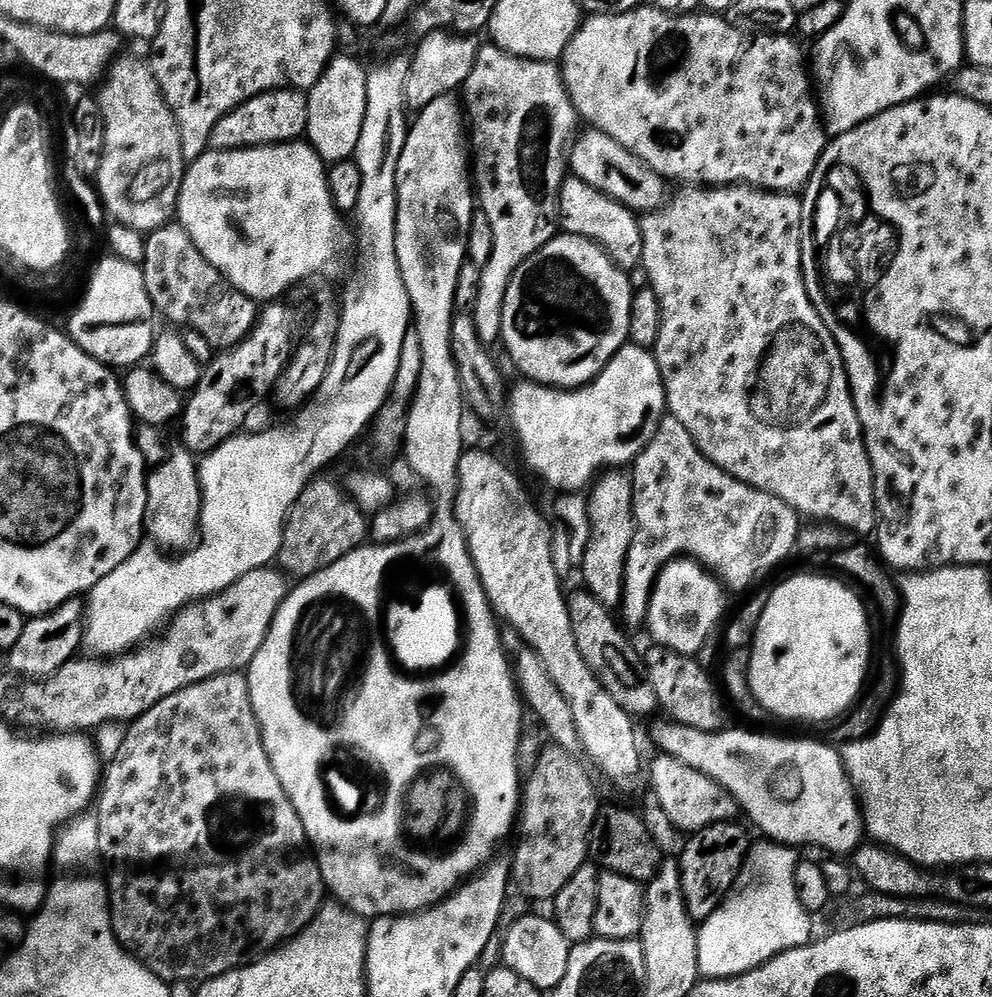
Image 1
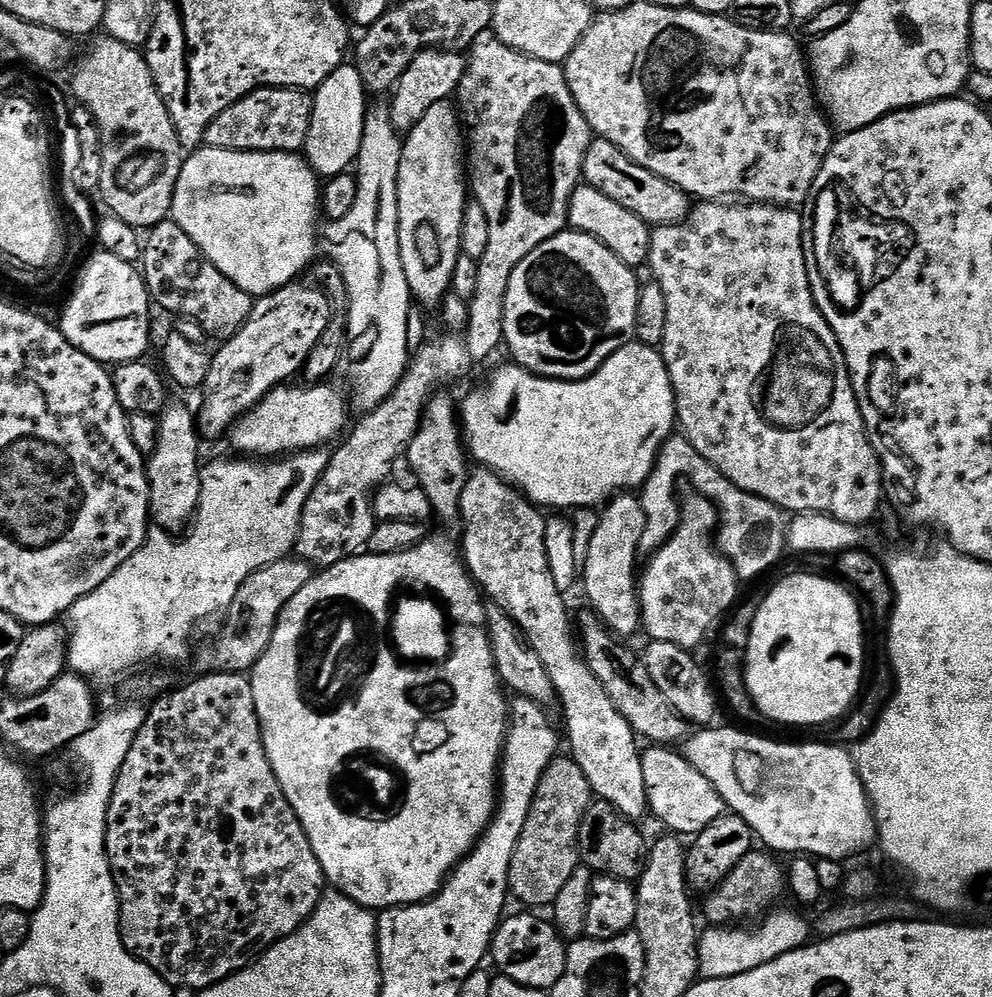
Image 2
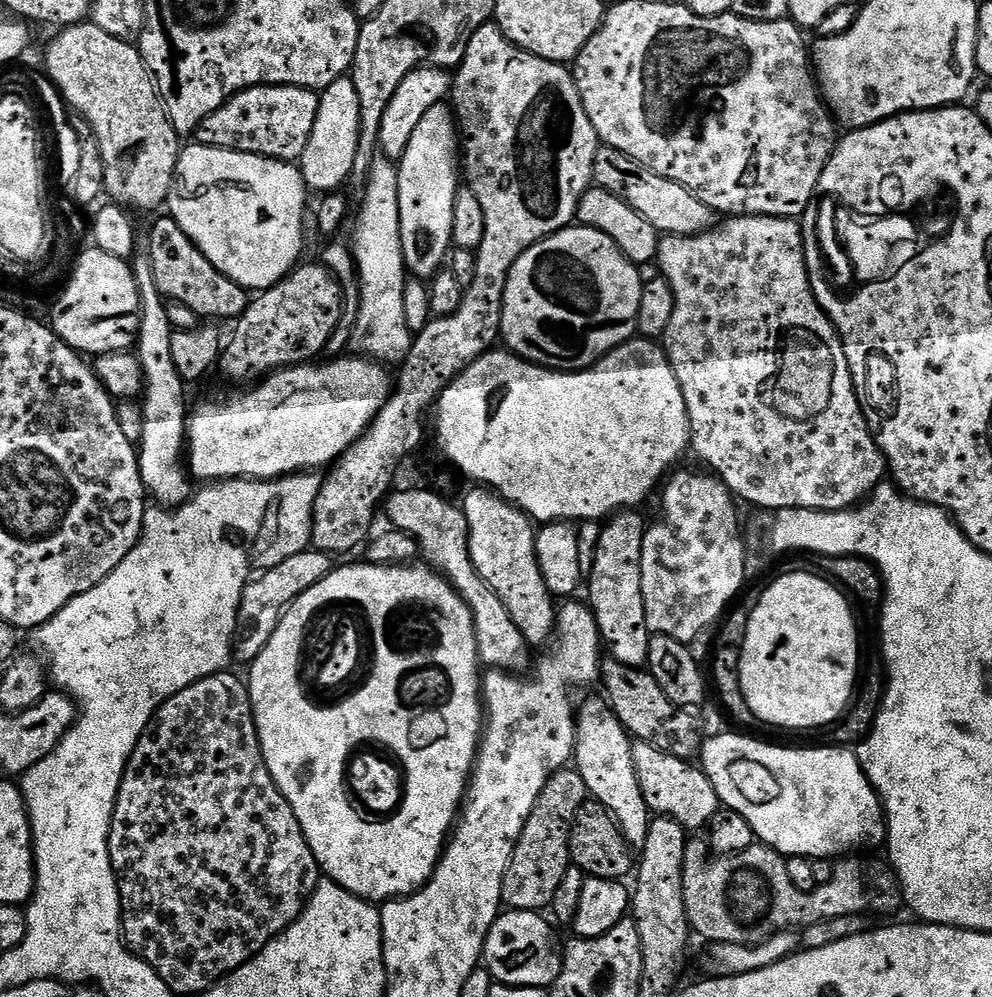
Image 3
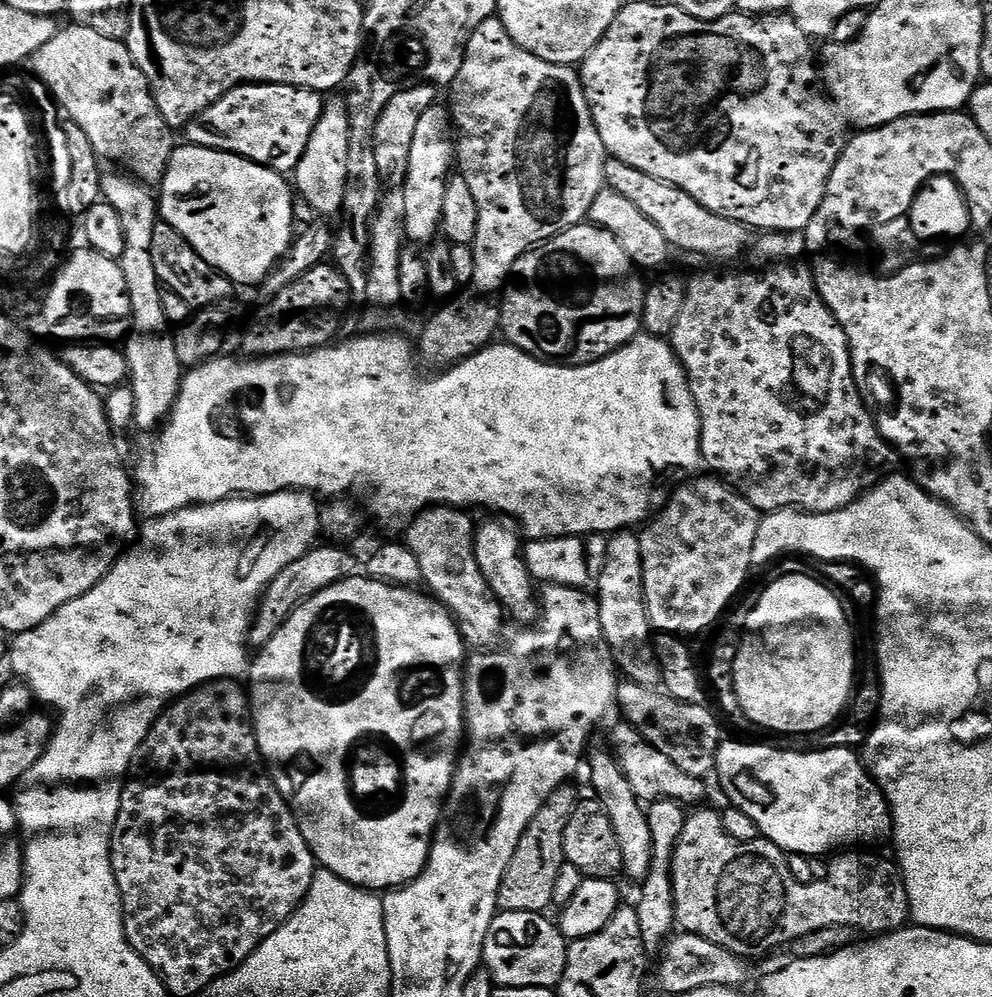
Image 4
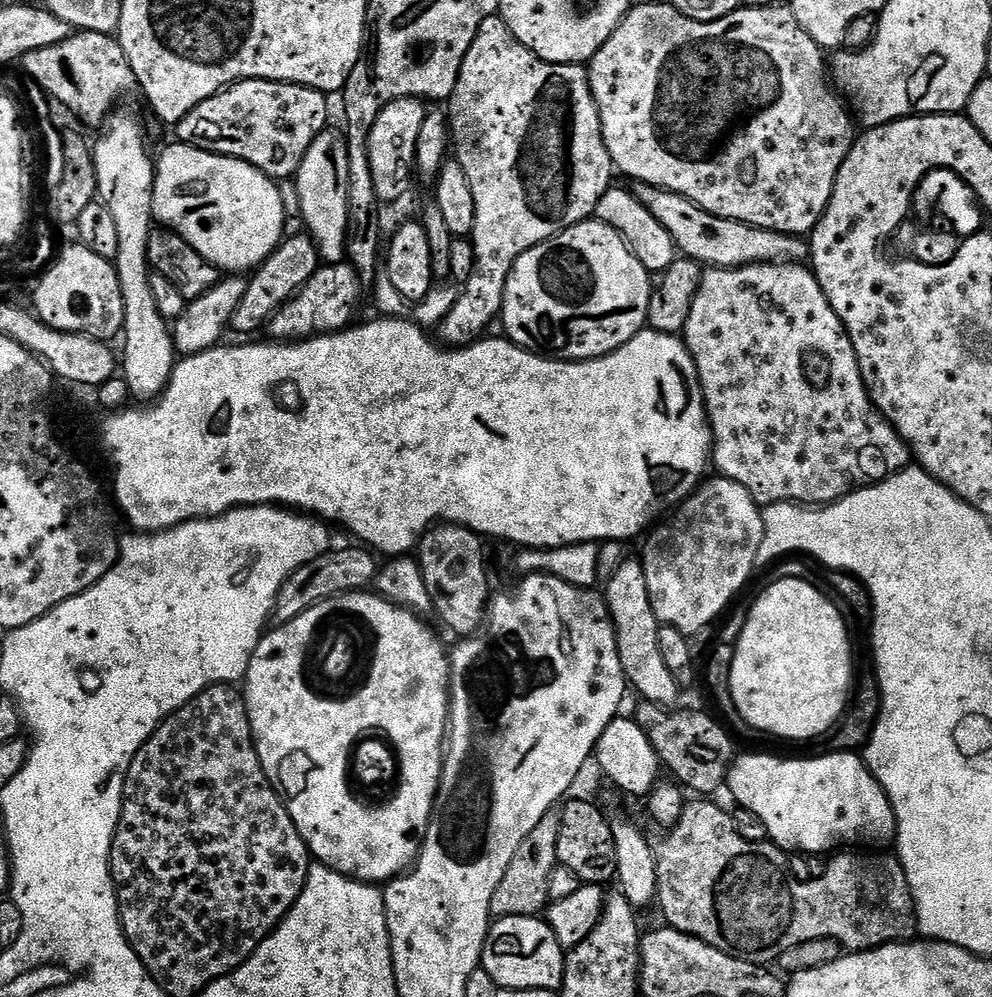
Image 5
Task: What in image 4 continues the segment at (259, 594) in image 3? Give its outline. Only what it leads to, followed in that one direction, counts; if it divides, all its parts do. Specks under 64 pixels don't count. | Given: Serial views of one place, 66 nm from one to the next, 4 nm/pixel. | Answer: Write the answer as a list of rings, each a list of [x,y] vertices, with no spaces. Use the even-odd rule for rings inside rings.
[[[332,542],[322,544],[313,546],[306,554],[302,554],[298,562],[290,562],[290,566],[286,566],[286,570],[282,570],[282,574],[278,574],[278,578],[270,582],[270,586],[260,598],[248,634],[248,644],[253,649],[266,647],[270,638],[274,638],[274,634],[278,634],[280,627],[288,621],[292,611],[307,602],[311,596],[326,590],[331,584],[349,580],[351,576],[357,575],[356,560],[348,553],[347,547],[337,546]]]

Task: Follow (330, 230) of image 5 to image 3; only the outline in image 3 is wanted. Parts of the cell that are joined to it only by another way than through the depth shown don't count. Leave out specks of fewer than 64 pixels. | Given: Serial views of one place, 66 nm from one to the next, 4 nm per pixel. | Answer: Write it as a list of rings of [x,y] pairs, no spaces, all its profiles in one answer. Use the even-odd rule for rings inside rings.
[[[351,78],[335,80],[329,88],[320,92],[318,118],[314,118],[314,130],[310,134],[310,142],[306,142],[306,150],[298,161],[305,185],[316,194],[327,194],[343,189],[345,187],[343,184],[347,185],[352,175],[359,141],[358,90],[354,90]]]

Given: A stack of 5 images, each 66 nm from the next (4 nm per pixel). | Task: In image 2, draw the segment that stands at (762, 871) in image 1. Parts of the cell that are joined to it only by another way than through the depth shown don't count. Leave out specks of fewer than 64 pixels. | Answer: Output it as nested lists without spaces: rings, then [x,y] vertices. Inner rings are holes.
[[[773,911],[759,925],[761,928],[757,932],[736,932],[740,930],[733,930],[728,926],[709,927],[707,929],[709,932],[705,936],[703,933],[698,940],[700,976],[705,980],[717,980],[718,978],[730,978],[738,974],[746,974],[782,954],[805,947],[810,940],[808,937],[808,932],[810,936],[809,921],[807,924],[802,917],[795,916],[792,912],[775,912]]]

